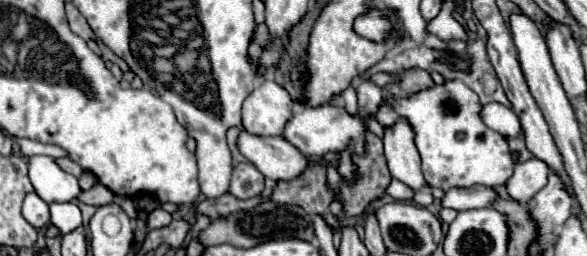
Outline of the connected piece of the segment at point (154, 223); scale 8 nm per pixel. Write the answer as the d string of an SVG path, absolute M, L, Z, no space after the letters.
M154 209L150 215L148 215L148 229L162 229L166 225L170 225L172 221L172 215L162 211L162 209Z

